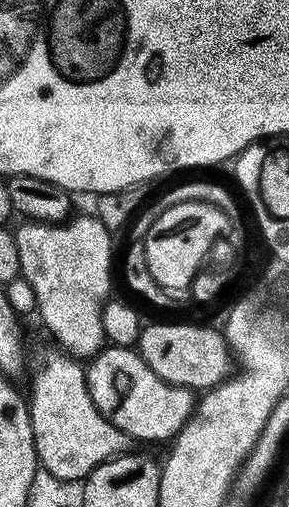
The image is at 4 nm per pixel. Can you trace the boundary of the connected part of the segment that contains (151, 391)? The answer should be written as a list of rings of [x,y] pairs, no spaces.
[[[125,345],[104,347],[94,354],[85,366],[85,372],[87,391],[91,395],[92,403],[120,431],[133,437],[135,442],[169,442],[177,437],[180,428],[178,401],[186,401],[192,397],[191,390],[165,382],[160,375],[154,374],[137,348]]]

